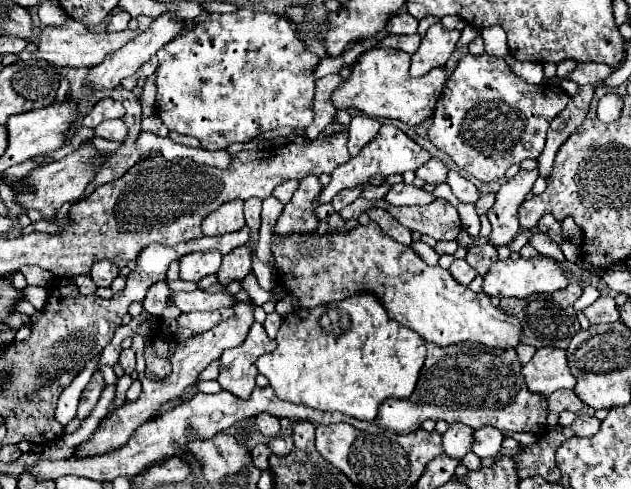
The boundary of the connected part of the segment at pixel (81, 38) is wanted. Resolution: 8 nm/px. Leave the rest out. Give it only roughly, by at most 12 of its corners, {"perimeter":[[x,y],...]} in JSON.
{"perimeter":[[73,17],[45,27],[35,57],[59,67],[95,67],[153,19],[135,31],[87,29]]}

